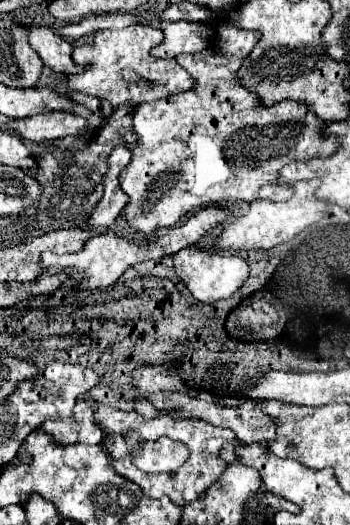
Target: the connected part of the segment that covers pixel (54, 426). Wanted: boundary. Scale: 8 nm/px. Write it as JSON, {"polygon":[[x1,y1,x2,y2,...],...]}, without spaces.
{"polygon":[[80,395,72,417,60,421,48,419,44,421,44,425,40,425,40,429,52,435,52,443,56,445,76,445,76,443,98,445,102,439,102,431,94,423,90,403,94,403,90,395]]}

